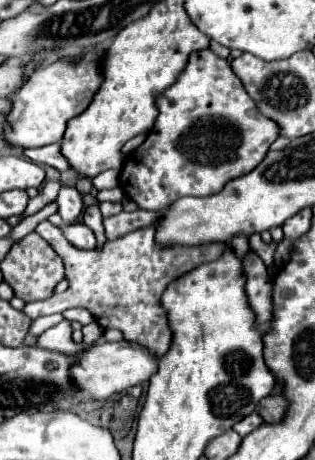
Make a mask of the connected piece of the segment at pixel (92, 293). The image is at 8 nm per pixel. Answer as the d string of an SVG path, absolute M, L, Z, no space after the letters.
M48 220L40 222L36 232L54 248L54 252L64 260L64 274L68 280L68 290L62 294L52 294L46 300L28 302L24 312L36 320L38 316L64 312L68 308L82 306L90 310L94 320L104 328L118 328L124 332L128 342L136 342L158 358L170 348L172 332L168 324L166 310L160 306L160 296L166 286L184 276L186 272L198 268L204 262L218 260L226 250L226 244L204 244L204 246L162 246L156 242L156 226L138 228L116 240L108 240L100 250L78 250L62 234L62 230Z

